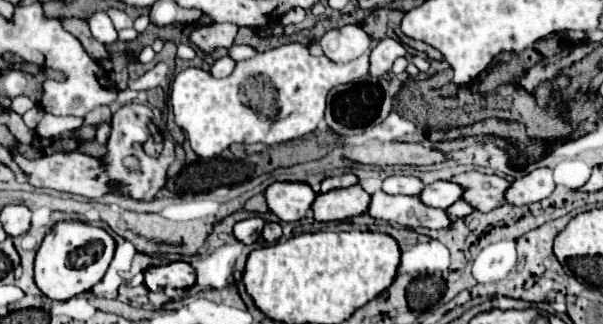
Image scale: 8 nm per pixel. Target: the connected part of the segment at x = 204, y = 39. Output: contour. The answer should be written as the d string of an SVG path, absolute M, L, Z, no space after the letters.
M213 22L207 26L195 26L189 39L203 54L211 54L217 48L229 48L233 44L237 30L239 28L235 24Z

